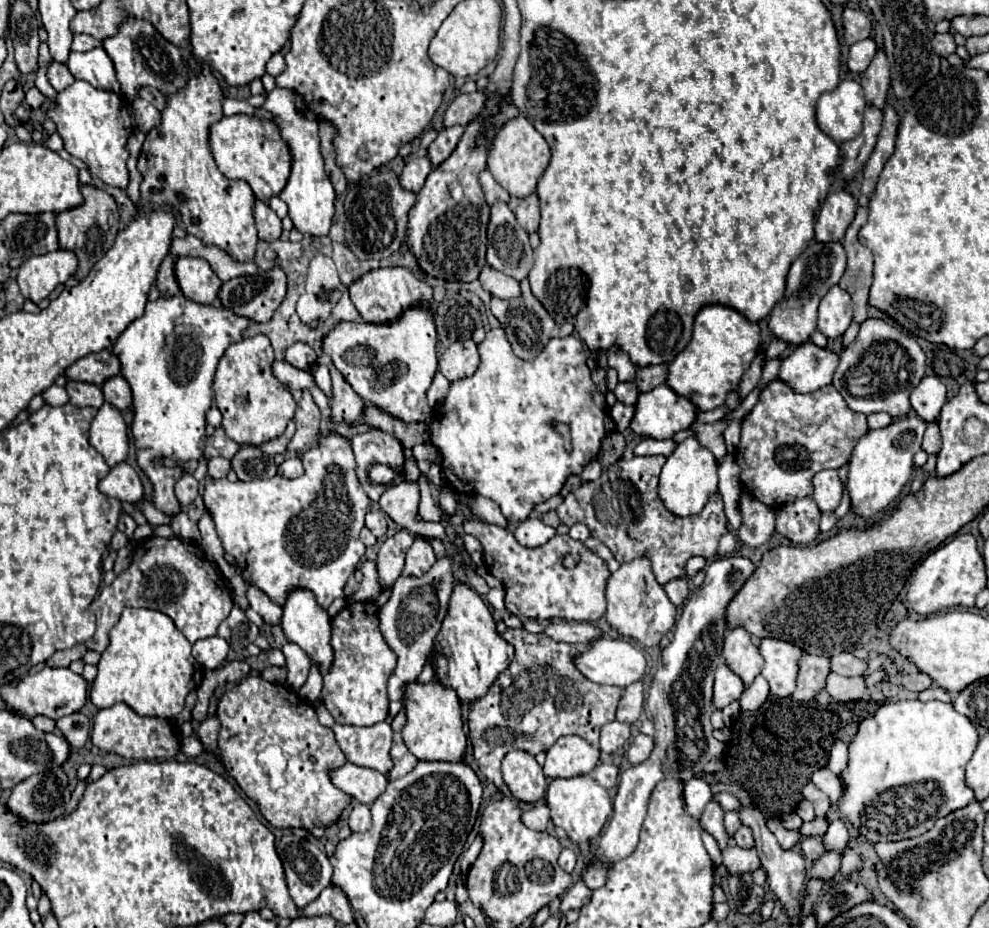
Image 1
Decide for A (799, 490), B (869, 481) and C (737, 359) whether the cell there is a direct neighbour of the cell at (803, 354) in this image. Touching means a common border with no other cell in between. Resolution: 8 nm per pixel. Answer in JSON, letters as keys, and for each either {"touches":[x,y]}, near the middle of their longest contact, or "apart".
{"A":{"touches":[801,393]},"B":"apart","C":"apart"}

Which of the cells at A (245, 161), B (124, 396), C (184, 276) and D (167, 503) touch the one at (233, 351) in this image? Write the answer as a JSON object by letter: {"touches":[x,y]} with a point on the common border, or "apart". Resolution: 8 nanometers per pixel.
{"A":"apart","B":"apart","C":"apart","D":{"touches":[217,366]}}

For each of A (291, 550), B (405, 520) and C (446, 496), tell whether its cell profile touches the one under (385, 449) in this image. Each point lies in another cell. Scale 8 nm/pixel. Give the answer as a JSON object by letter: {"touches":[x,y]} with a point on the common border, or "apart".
{"A":{"touches":[356,475]},"B":{"touches":[381,495]},"C":"apart"}

